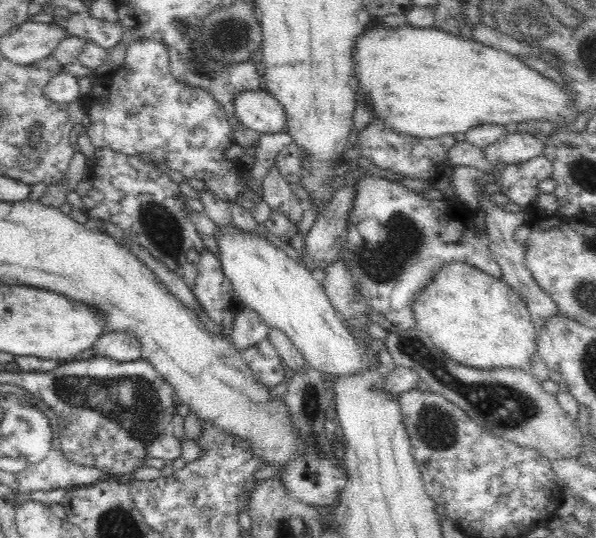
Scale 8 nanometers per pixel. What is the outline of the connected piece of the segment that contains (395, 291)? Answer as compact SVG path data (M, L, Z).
M363 174L354 183L355 193L353 207L349 212L347 240L343 243L341 258L351 270L354 283L359 293L369 302L370 319L388 332L412 330L416 327L413 303L421 295L431 278L449 263L465 263L485 274L501 279L503 271L489 250L489 237L478 233L473 227L473 211L461 202L453 207L447 200L432 200L423 193L413 192L398 182L387 178Z

